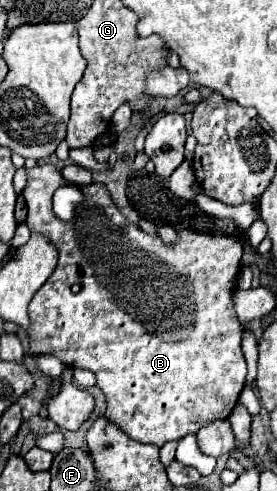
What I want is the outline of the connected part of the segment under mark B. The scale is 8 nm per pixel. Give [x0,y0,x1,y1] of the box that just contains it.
[23,164,247,446]

